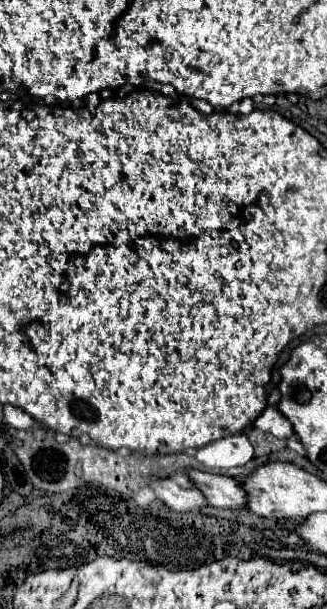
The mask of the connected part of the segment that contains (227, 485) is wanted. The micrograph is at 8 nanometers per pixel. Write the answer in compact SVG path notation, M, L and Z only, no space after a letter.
M185 470L185 474L191 476L191 480L199 486L199 490L207 496L211 506L215 508L245 508L247 506L247 492L243 490L237 478L201 472L201 470Z

